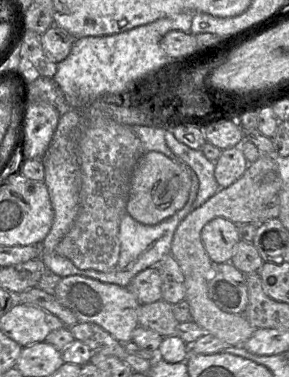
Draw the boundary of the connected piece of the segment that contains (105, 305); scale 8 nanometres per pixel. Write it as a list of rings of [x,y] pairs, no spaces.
[[[72,275],[60,280],[55,290],[55,298],[75,315],[78,322],[94,323],[120,343],[132,341],[133,331],[139,326],[138,316],[141,305],[129,289],[119,285]]]

